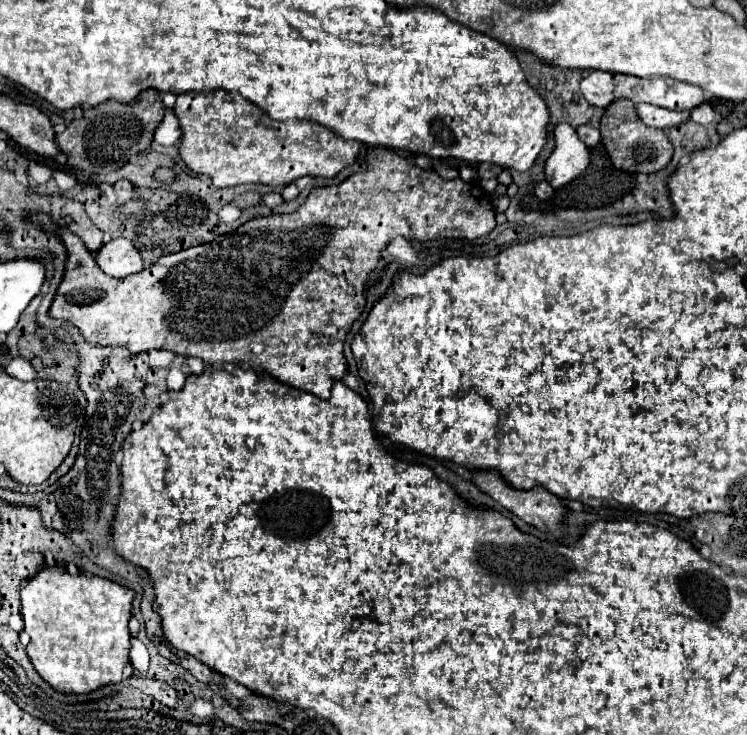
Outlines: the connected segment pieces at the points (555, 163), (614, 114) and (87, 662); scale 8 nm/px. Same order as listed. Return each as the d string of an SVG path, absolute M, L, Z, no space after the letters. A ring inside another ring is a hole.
M560 122L554 128L554 150L546 160L544 176L552 188L560 188L580 176L590 164L590 150L578 138L576 130Z
M624 98L614 100L606 108L602 122L600 122L600 134L602 134L602 144L604 144L612 164L624 172L630 172L630 170L644 172L644 174L658 172L660 168L664 168L670 162L672 152L674 152L672 144L668 142L664 132L642 124L642 120L636 116L636 106Z
M44 566L22 590L20 614L30 634L26 652L36 672L58 692L82 694L122 680L130 650L130 608L134 590L102 576L68 574L60 566Z

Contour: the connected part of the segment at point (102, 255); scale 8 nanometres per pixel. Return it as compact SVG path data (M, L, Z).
M126 238L110 240L104 244L96 258L98 266L112 278L126 278L144 268L140 250Z

